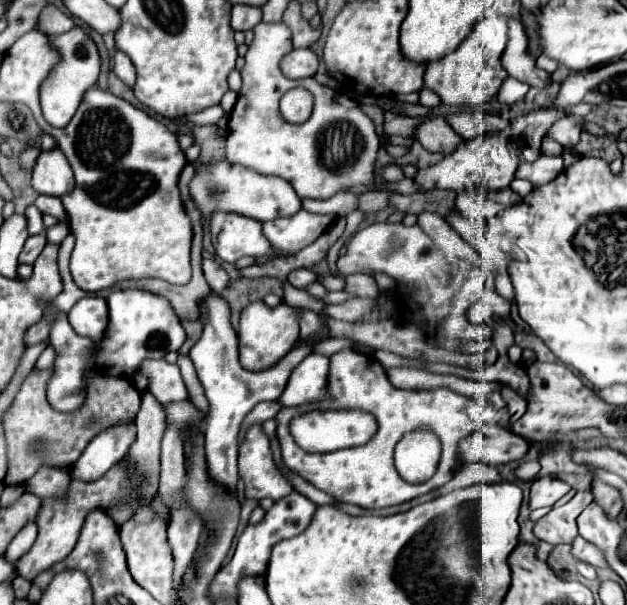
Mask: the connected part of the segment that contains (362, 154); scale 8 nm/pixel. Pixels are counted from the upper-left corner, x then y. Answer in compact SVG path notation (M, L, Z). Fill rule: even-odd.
M260 21L254 27L254 41L246 53L246 65L242 69L242 89L238 101L228 117L228 139L226 139L226 159L240 165L248 165L262 175L276 175L286 179L300 197L310 199L330 199L338 191L352 185L368 185L374 181L374 163L380 147L380 139L368 115L362 113L360 105L350 97L336 93L334 89L318 83L316 79L286 79L280 71L280 59L292 51L292 31L286 23L266 23ZM304 87L314 99L312 117L300 125L288 123L278 109L282 95L288 89Z

